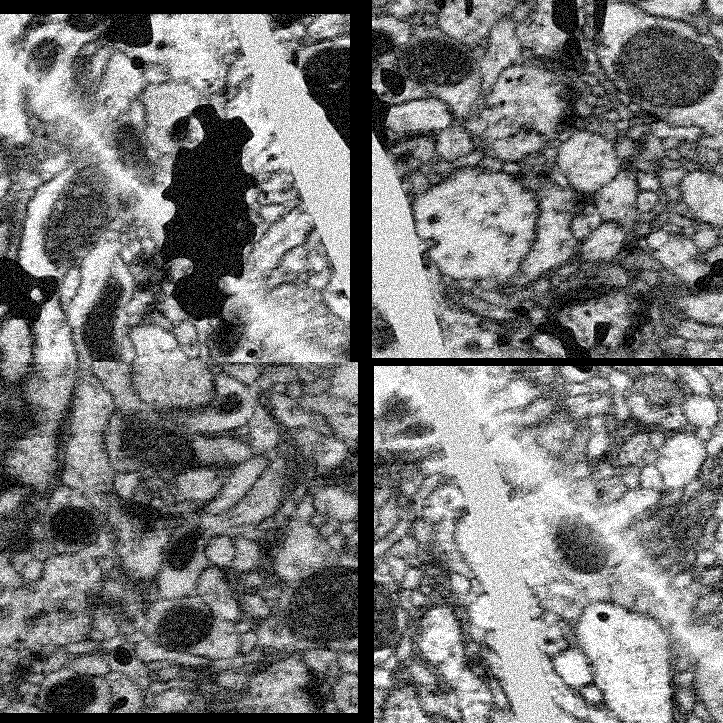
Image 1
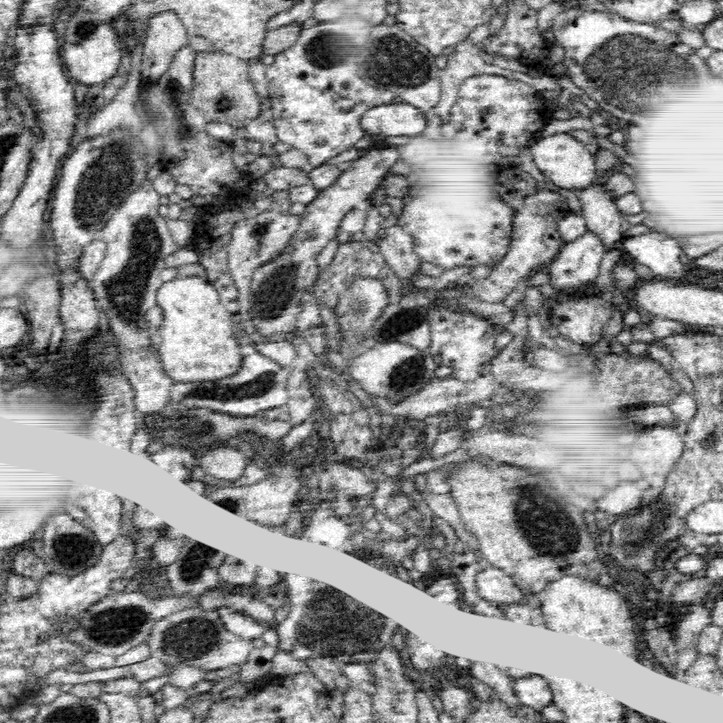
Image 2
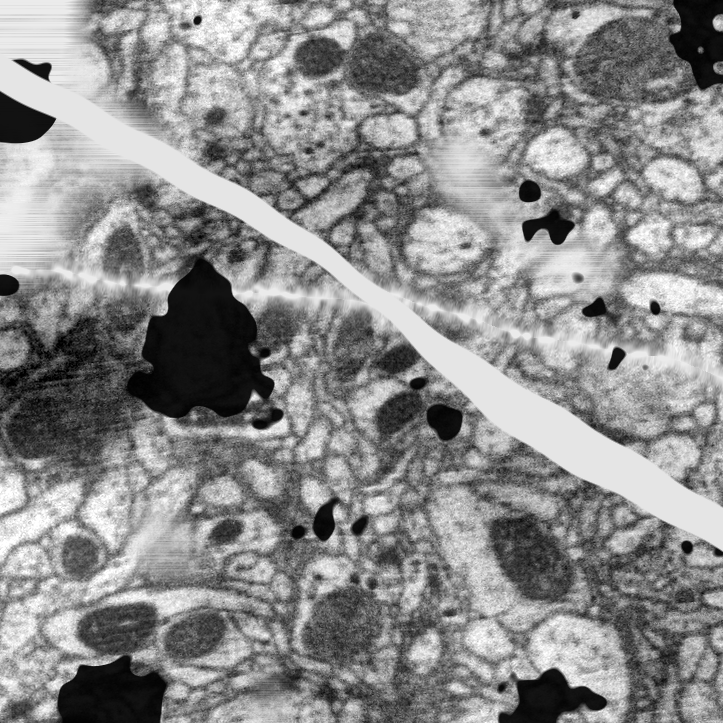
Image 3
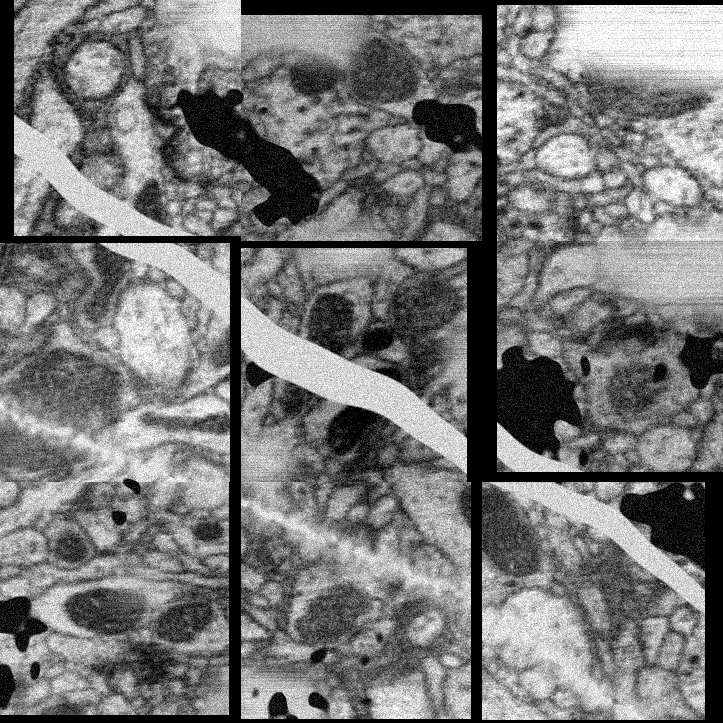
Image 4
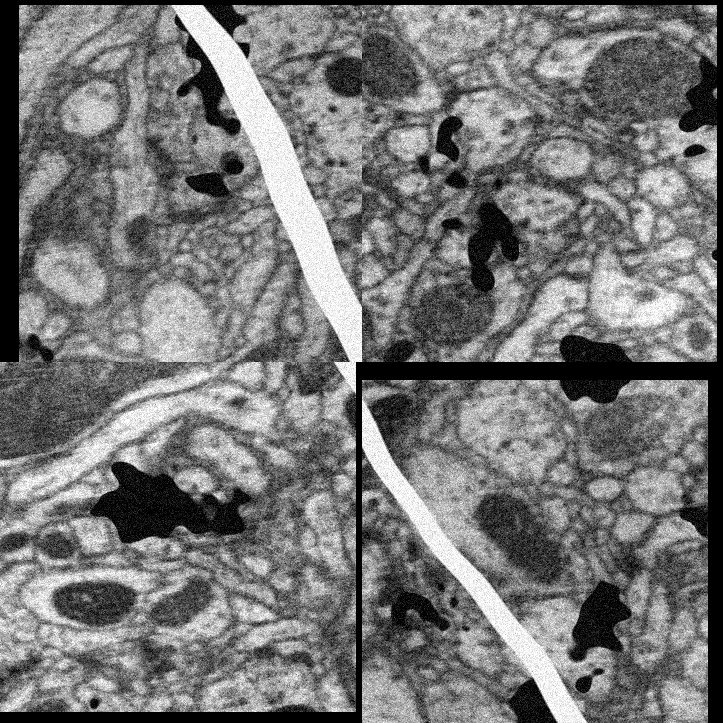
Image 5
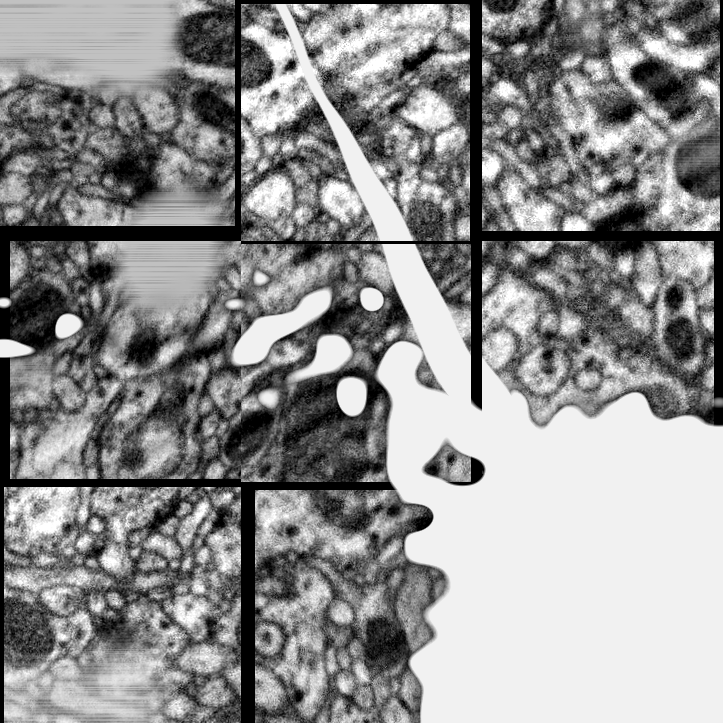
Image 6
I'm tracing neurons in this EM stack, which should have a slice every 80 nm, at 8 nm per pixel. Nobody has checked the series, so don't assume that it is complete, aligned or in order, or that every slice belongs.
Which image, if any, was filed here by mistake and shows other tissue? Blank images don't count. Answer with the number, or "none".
6

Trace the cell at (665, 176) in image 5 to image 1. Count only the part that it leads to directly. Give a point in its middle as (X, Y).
(711, 198)

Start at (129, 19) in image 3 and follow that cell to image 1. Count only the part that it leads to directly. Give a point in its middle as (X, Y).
(198, 43)

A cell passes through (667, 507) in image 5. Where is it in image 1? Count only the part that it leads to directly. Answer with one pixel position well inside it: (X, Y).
(680, 460)

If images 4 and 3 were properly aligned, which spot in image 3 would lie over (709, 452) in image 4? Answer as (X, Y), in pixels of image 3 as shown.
(719, 463)

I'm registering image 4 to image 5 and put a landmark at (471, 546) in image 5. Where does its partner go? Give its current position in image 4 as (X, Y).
(451, 533)

